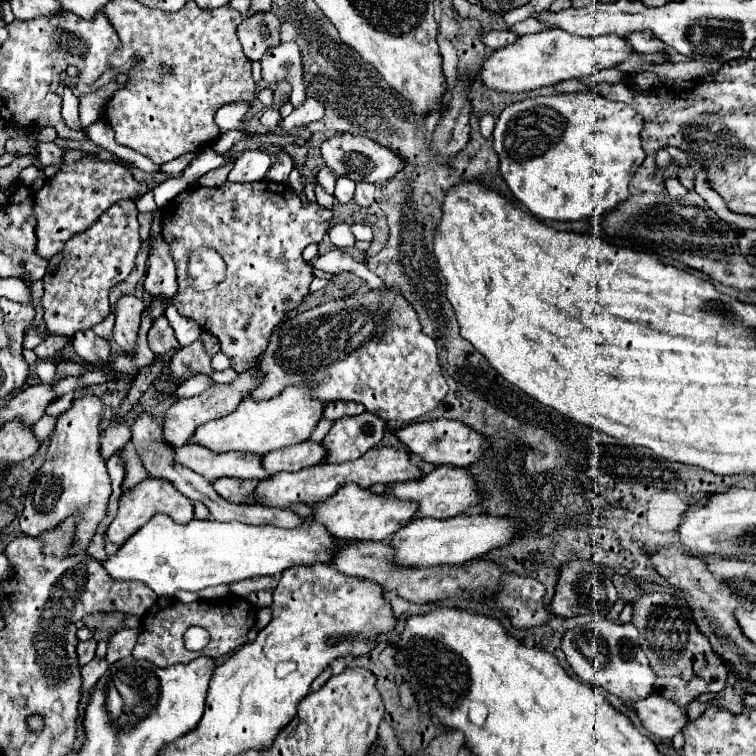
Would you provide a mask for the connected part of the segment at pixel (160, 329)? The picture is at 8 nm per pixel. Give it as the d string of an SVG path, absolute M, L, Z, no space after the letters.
M160 316L154 326L148 332L148 346L154 354L162 354L168 350L178 348L178 340L174 336L174 330L170 326L170 322L166 320L166 316Z

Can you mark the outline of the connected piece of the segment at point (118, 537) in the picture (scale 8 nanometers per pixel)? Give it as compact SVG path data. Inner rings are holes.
M146 478L126 498L124 496L120 498L118 514L112 520L112 524L108 526L106 534L108 534L108 538L112 542L116 542L120 546L122 542L126 542L132 536L132 532L136 532L140 526L144 526L156 512L162 512L162 514L172 516L178 524L188 524L194 518L192 502L182 492L178 492L174 484L168 484L168 480L160 480L160 478Z

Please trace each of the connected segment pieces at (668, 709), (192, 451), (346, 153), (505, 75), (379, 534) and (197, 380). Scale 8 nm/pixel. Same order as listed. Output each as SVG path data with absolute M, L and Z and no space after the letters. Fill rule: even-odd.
M656 692L644 700L636 700L634 710L642 720L642 726L662 740L672 740L674 734L678 734L688 722L684 708L672 704Z
M192 442L176 448L174 452L176 452L176 464L184 464L186 468L204 476L210 482L222 476L256 478L256 480L268 478L268 474L260 464L260 456L256 454L242 454L242 452L218 454Z
M350 132L348 134L336 134L336 136L322 142L320 152L322 152L324 164L332 170L334 178L348 176L354 182L364 180L364 182L372 182L372 184L380 186L386 180L390 180L398 170L404 168L402 160L390 148L380 146L374 140L364 138L362 134L350 134Z
M546 30L538 34L520 36L512 46L504 46L486 54L480 80L486 88L498 92L524 92L540 86L558 84L570 78L582 78L604 68L612 68L632 52L632 46L620 36L596 36L580 38L564 30Z
M346 484L340 488L340 492L336 492L334 496L330 496L324 502L312 504L310 508L312 508L310 518L324 524L328 528L328 532L332 532L332 536L336 536L336 538L344 538L344 540L386 540L390 534L394 534L398 528L406 526L412 520L418 506L414 502L386 498L384 494L376 496L370 490L358 488L356 484Z
M198 375L191 378L188 382L184 382L177 386L172 395L177 398L190 398L199 395L204 390L212 387L215 384L208 376Z

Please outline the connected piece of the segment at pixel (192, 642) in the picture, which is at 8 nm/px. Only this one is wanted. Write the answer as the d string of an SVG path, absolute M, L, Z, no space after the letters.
M192 626L192 628L188 628L188 632L186 632L186 644L188 644L188 650L192 650L192 652L200 652L200 650L204 650L206 648L206 644L210 642L210 634L208 634L208 630L204 630L204 628L200 628L200 626Z

